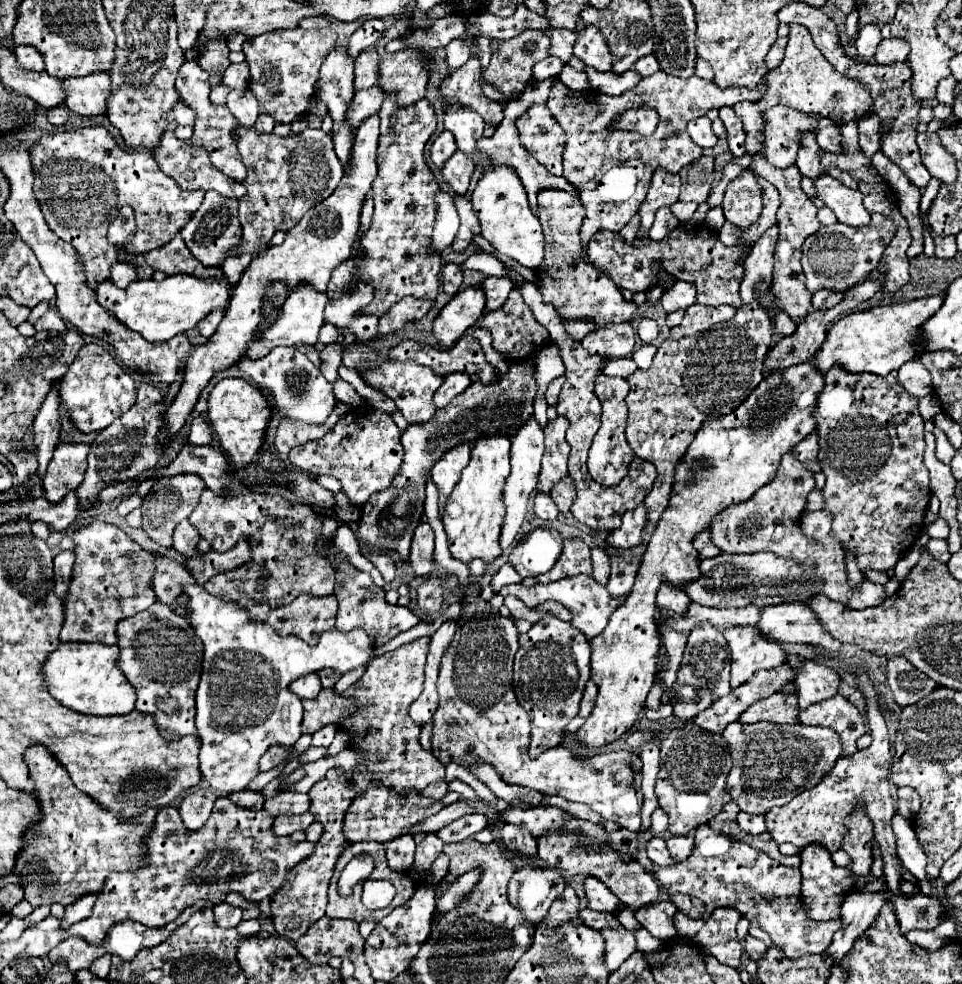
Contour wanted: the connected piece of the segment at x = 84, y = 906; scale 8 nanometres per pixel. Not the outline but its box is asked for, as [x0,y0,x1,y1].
[61,894,95,928]

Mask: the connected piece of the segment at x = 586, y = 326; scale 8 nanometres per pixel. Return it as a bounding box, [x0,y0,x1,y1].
[561,318,593,342]

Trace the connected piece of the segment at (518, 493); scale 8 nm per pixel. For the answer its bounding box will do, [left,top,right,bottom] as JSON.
[499,416,545,550]

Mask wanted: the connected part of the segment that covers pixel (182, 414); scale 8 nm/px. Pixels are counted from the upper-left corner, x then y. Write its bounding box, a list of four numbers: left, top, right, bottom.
[159,114,379,444]

